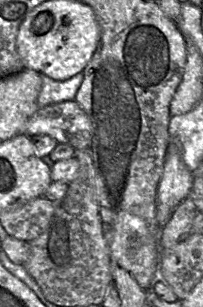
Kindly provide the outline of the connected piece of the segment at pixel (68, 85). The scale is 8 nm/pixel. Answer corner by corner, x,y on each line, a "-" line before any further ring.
79,72
63,81
54,80
45,75
41,75
41,79
42,87
37,101
39,107
44,107
63,101
72,101
82,83
83,73

